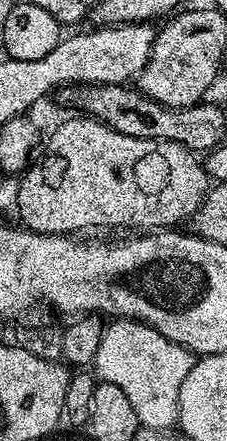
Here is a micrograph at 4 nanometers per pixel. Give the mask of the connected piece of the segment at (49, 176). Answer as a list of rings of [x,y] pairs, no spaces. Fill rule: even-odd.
[[[84,114],[70,115],[70,120],[65,120],[49,136],[49,145],[41,156],[41,161],[30,163],[20,177],[19,186],[19,220],[28,231],[39,234],[51,234],[63,236],[77,234],[80,228],[137,228],[133,230],[173,230],[181,223],[192,221],[193,215],[200,210],[201,204],[208,195],[211,181],[206,174],[198,153],[186,148],[179,142],[167,142],[166,140],[144,140],[143,138],[131,138],[127,134],[119,134],[119,130],[111,130],[103,122],[94,120]]]

